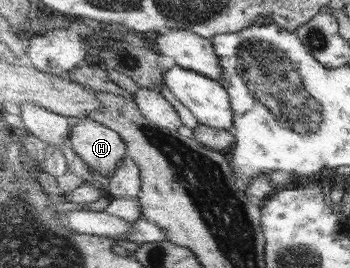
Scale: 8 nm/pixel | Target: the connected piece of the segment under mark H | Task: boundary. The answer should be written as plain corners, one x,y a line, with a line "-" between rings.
85,118
71,130
69,141
74,152
96,176
111,178
121,159
129,156
123,137
107,125

